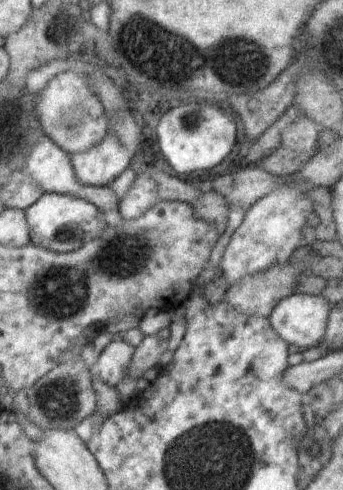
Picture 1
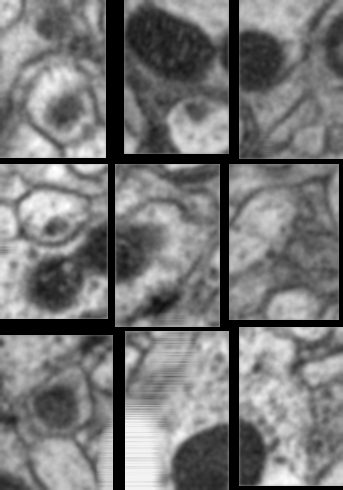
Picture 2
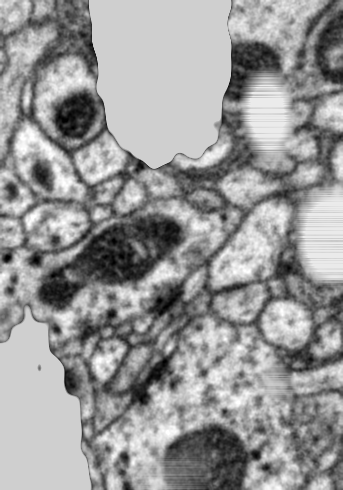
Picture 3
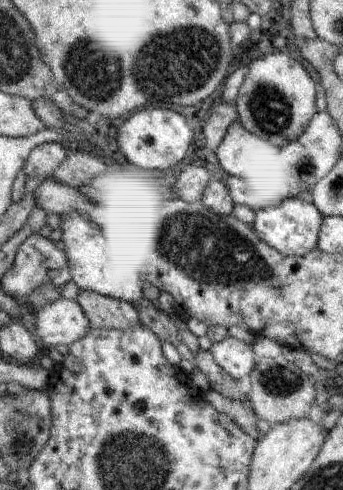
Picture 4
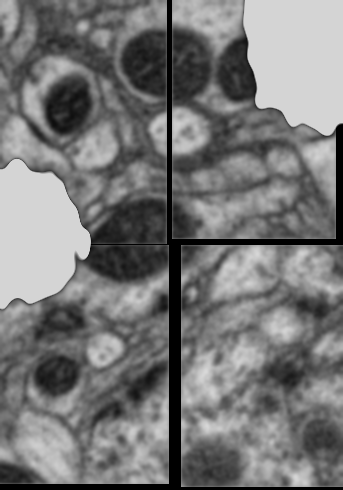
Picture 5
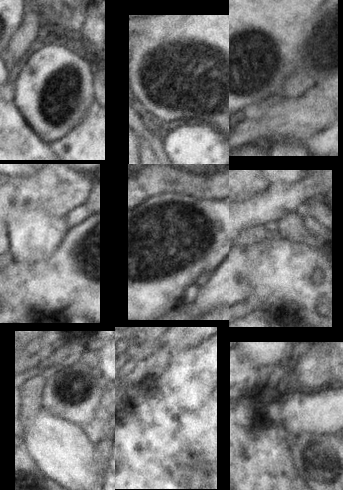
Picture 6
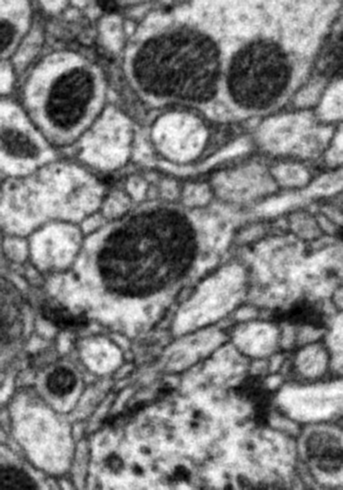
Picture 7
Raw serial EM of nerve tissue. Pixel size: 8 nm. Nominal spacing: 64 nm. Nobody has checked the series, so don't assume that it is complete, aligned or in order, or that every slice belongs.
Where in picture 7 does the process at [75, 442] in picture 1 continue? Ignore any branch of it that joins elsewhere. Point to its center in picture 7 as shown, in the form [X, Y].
[47, 439]

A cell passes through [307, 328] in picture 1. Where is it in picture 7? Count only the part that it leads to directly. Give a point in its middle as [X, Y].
[259, 340]

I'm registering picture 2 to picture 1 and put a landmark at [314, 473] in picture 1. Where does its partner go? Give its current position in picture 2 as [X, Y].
[324, 469]

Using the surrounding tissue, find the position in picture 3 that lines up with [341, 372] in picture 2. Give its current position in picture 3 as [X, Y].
[326, 380]

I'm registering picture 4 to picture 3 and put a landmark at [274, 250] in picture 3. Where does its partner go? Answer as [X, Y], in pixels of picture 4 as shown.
[68, 252]

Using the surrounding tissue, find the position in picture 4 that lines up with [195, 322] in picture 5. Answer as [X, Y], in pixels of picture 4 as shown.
[161, 327]

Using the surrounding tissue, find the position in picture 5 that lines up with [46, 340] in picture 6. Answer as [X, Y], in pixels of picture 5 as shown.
[30, 323]

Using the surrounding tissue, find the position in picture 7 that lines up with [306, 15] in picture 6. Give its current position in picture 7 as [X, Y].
[313, 26]

